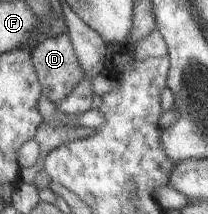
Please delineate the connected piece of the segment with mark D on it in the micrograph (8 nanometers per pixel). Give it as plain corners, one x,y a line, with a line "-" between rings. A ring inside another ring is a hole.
67,34
40,41
31,51
31,60
42,84
42,96
53,103
66,99
78,90
85,76

